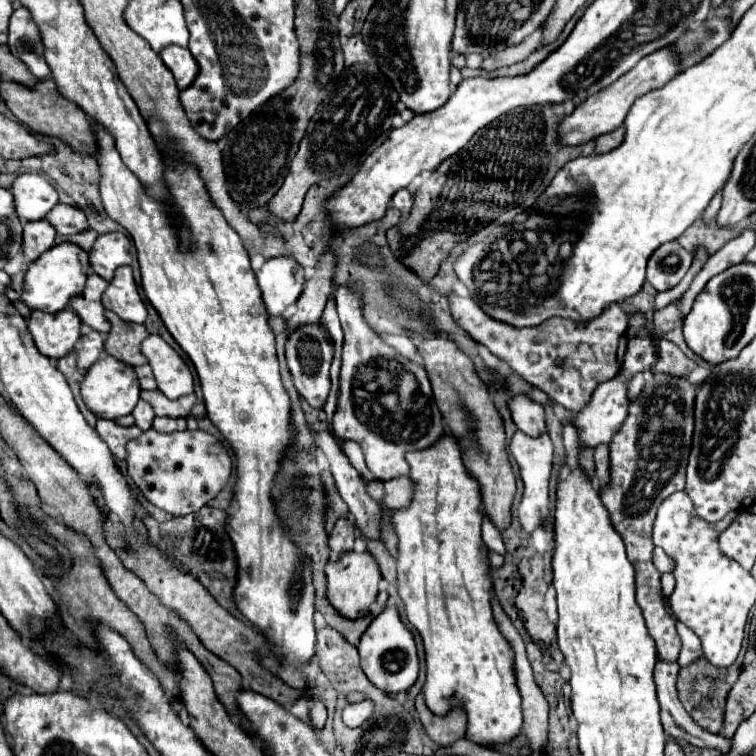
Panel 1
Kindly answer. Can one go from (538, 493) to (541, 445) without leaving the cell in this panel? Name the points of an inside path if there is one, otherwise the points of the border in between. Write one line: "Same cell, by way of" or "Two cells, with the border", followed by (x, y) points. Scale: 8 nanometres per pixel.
Same cell, by way of (536, 469)

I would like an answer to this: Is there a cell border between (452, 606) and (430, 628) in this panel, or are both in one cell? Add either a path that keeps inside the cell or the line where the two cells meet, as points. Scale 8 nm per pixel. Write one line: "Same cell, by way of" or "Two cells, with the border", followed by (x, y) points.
Same cell, by way of (455, 635)

